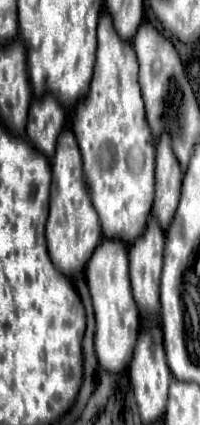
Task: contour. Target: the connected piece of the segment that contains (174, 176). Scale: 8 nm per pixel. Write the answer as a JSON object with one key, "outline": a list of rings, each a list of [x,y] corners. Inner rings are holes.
{"outline":[[[163,133],[157,141],[157,165],[155,165],[155,201],[151,215],[159,221],[161,229],[167,231],[173,215],[179,205],[179,191],[181,191],[183,173],[173,157],[169,145],[169,133]]]}

